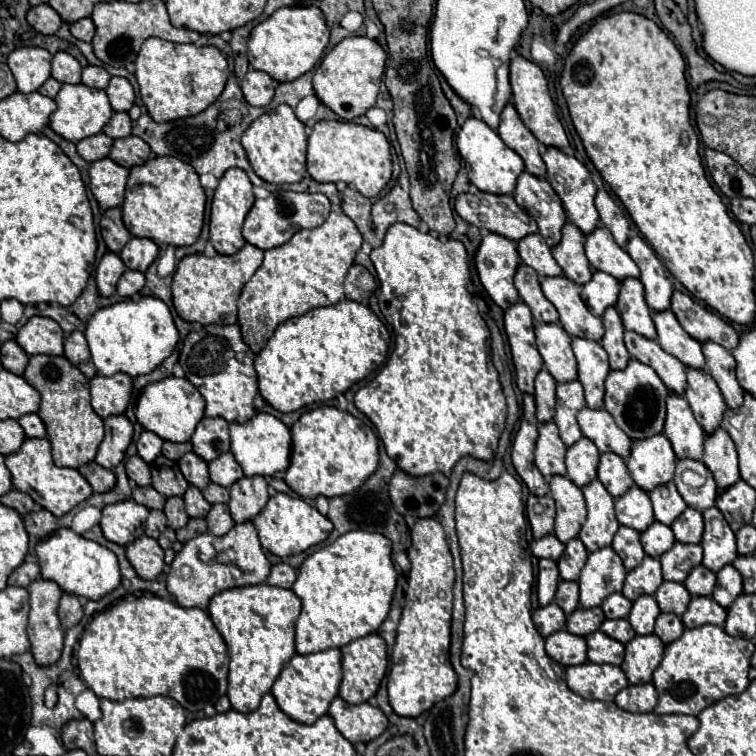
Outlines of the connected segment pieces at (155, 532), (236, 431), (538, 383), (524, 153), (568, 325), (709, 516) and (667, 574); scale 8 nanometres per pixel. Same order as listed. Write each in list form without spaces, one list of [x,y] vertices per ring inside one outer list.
[[[153,510],[147,518],[147,524],[145,524],[145,534],[149,538],[159,538],[159,534],[163,534],[167,528],[167,518],[161,510]]]
[[[255,414],[245,424],[231,424],[231,454],[243,468],[245,476],[275,476],[285,472],[291,456],[291,434],[289,428],[271,414]]]
[[[541,368],[541,372],[535,378],[535,404],[537,404],[537,420],[549,422],[555,414],[555,378]]]
[[[511,102],[503,108],[501,124],[499,124],[497,132],[499,132],[501,140],[523,158],[527,172],[531,172],[533,176],[539,176],[539,178],[545,176],[545,162],[541,158],[541,144],[527,130],[527,126],[521,122],[521,118]]]
[[[545,276],[541,278],[541,290],[545,298],[557,308],[559,322],[569,336],[589,338],[595,342],[603,338],[603,322],[585,306],[579,284],[565,276]]]
[[[711,506],[703,512],[705,518],[705,532],[703,532],[703,566],[719,572],[725,564],[731,564],[737,558],[735,534],[729,528],[719,508]]]
[[[675,542],[671,550],[659,556],[663,566],[663,578],[673,582],[683,582],[687,574],[701,564],[701,546],[699,544],[683,544]]]

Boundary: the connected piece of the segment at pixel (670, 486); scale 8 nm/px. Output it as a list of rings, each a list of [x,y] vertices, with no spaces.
[[[667,482],[657,486],[655,490],[649,492],[653,510],[655,510],[655,520],[663,522],[663,524],[671,524],[673,518],[677,518],[685,508],[685,500],[681,498],[681,494],[675,488],[675,482]]]

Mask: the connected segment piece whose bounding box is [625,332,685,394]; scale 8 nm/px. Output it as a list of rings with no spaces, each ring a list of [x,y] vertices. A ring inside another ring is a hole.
[[[625,332],[625,346],[629,354],[647,366],[651,366],[669,390],[675,394],[685,392],[685,366],[675,356],[667,354],[655,340],[649,340],[637,332]]]

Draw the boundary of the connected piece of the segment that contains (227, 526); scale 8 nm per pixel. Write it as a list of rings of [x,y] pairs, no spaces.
[[[213,504],[205,520],[207,520],[209,532],[215,534],[215,536],[223,536],[235,526],[235,522],[233,522],[233,518],[229,514],[229,508],[225,504]]]

